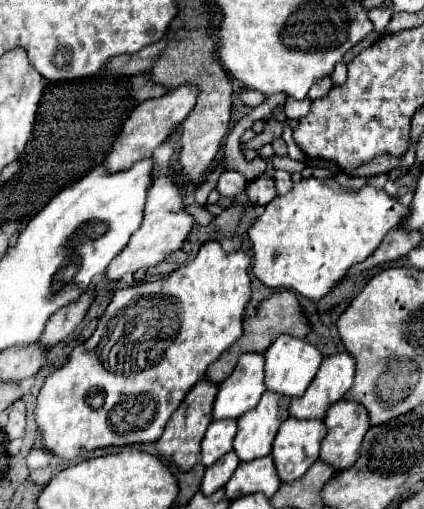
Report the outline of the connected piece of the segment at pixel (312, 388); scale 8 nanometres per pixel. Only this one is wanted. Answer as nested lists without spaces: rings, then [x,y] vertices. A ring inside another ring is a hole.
[[[348,352],[322,360],[314,380],[300,398],[290,400],[292,418],[324,418],[328,406],[338,402],[354,382],[354,358]]]

